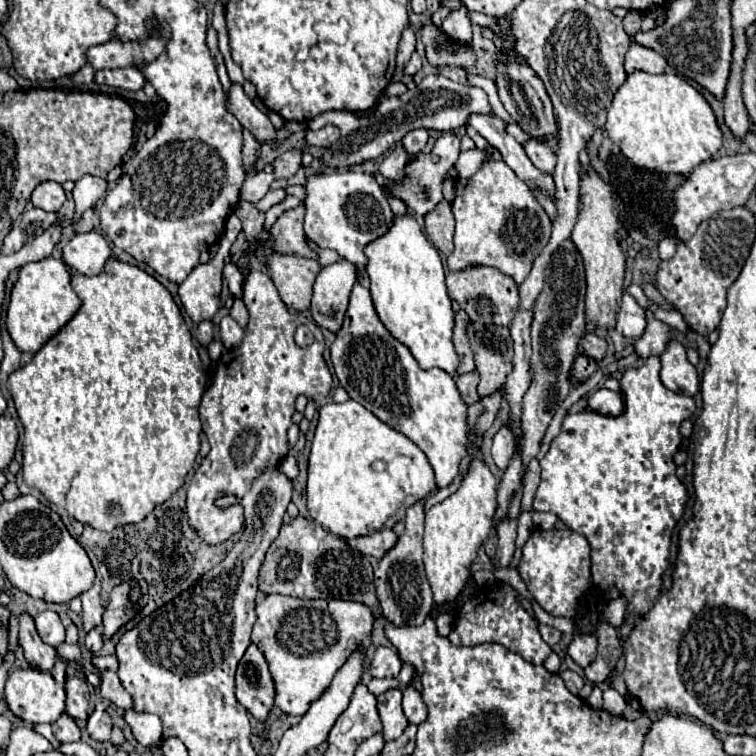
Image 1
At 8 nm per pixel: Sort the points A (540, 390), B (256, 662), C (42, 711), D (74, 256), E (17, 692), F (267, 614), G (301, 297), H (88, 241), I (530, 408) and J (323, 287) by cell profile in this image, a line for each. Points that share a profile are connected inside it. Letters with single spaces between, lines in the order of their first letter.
A I
B
C E
D H
F
G
J

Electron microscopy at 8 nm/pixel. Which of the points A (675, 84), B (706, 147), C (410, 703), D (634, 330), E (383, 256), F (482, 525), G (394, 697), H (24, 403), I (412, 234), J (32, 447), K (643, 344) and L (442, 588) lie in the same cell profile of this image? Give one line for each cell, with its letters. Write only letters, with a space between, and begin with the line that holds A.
A B
C
D
E I
F L
G
H J
K

